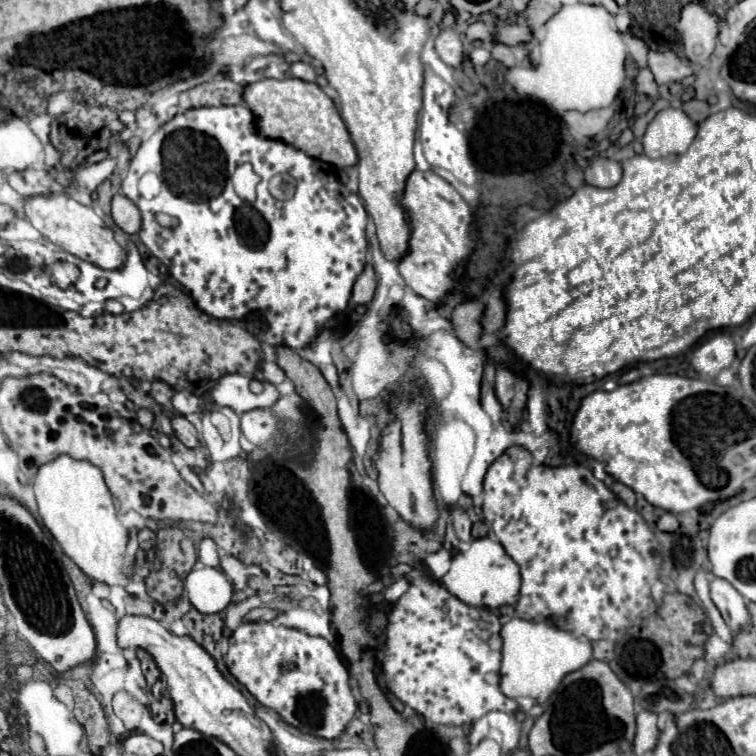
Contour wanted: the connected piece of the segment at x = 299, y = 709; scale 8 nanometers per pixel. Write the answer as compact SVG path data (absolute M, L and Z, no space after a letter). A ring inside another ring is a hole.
M243 622L229 638L225 664L263 706L303 732L335 740L355 716L357 702L351 694L349 672L333 644L325 638L309 636L295 628L273 626L271 622ZM283 660L295 662L297 668L283 674L279 670Z

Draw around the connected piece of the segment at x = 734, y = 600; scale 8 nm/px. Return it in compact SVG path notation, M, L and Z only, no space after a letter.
M711 580L711 600L731 630L737 630L741 624L749 622L749 612L743 596L727 580Z

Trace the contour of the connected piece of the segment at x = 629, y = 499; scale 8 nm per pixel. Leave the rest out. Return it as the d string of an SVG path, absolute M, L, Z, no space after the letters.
M615 482L611 490L613 490L613 494L615 494L619 500L623 500L629 508L635 508L635 492L633 492L631 488L627 488L627 486L621 484L621 482Z

